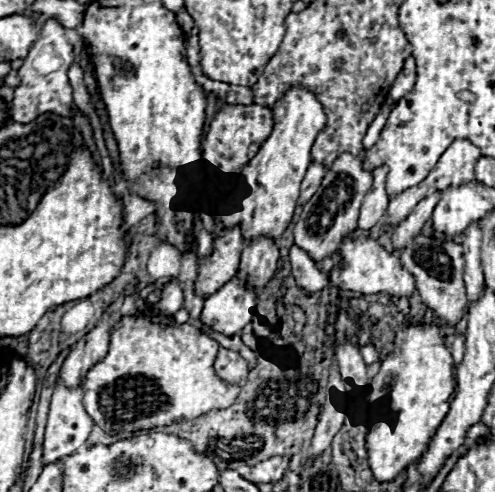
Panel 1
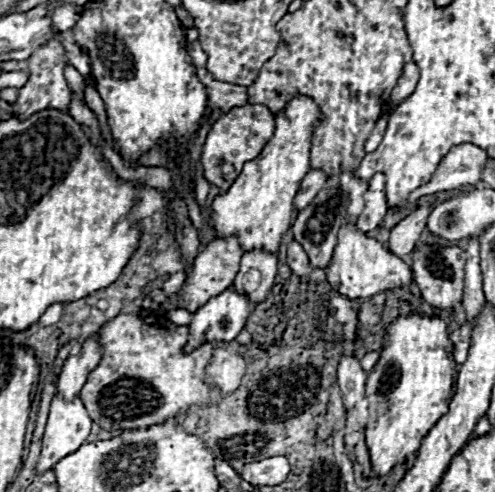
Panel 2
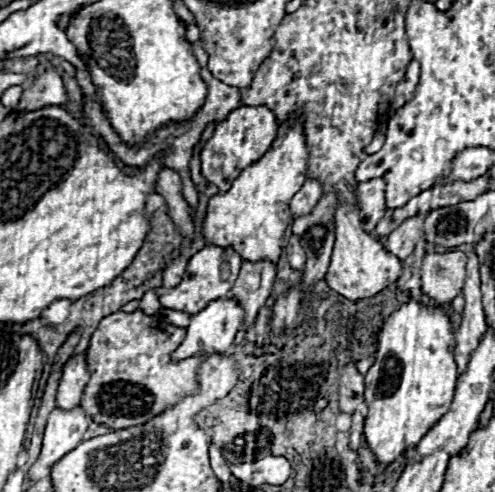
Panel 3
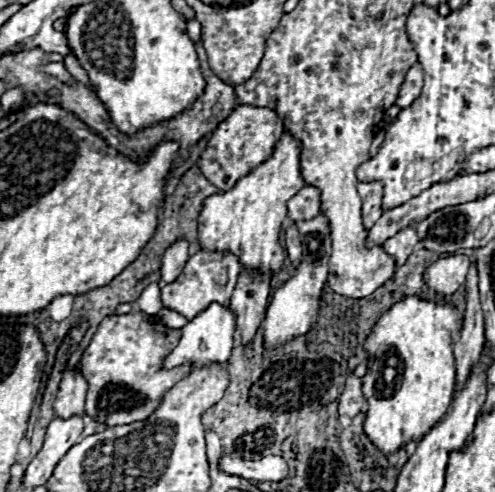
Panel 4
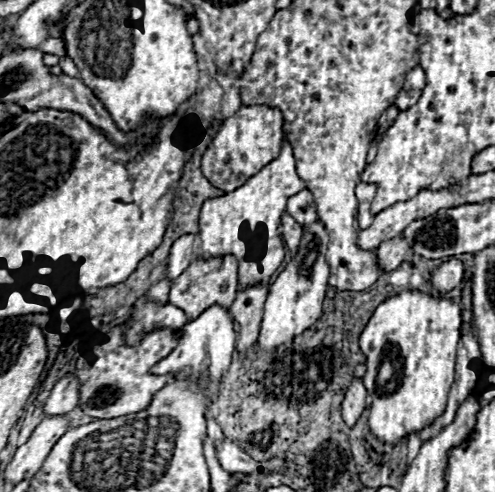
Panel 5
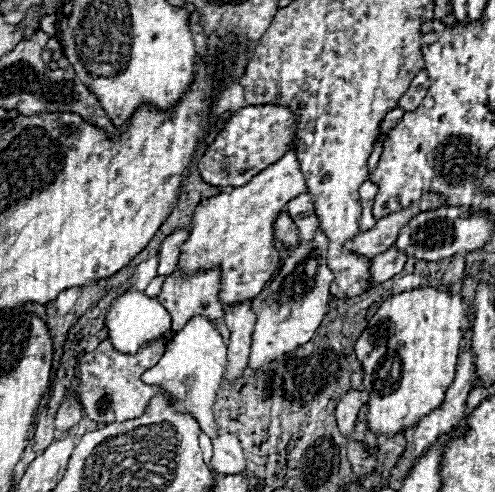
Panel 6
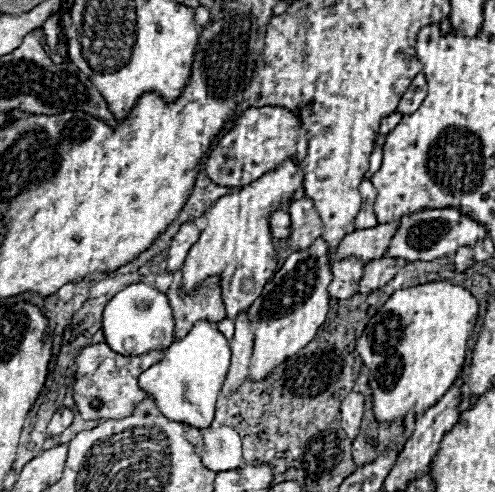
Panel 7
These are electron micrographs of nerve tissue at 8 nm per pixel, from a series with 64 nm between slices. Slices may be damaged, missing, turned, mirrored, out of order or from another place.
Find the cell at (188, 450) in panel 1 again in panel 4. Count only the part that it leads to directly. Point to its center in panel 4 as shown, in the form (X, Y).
(115, 488)

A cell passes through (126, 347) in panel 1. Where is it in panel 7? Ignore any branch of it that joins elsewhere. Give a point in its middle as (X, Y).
(107, 385)

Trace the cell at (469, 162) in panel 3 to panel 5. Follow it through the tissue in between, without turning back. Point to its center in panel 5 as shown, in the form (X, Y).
(494, 158)

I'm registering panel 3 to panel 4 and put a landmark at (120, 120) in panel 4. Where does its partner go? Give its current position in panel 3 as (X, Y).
(120, 120)

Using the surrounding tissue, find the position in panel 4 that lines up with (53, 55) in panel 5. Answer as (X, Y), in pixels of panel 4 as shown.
(54, 49)

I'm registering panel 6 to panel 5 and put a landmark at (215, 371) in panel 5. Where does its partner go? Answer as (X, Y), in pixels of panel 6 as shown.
(209, 377)

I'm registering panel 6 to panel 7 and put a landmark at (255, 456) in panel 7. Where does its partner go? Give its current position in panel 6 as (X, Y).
(255, 458)

